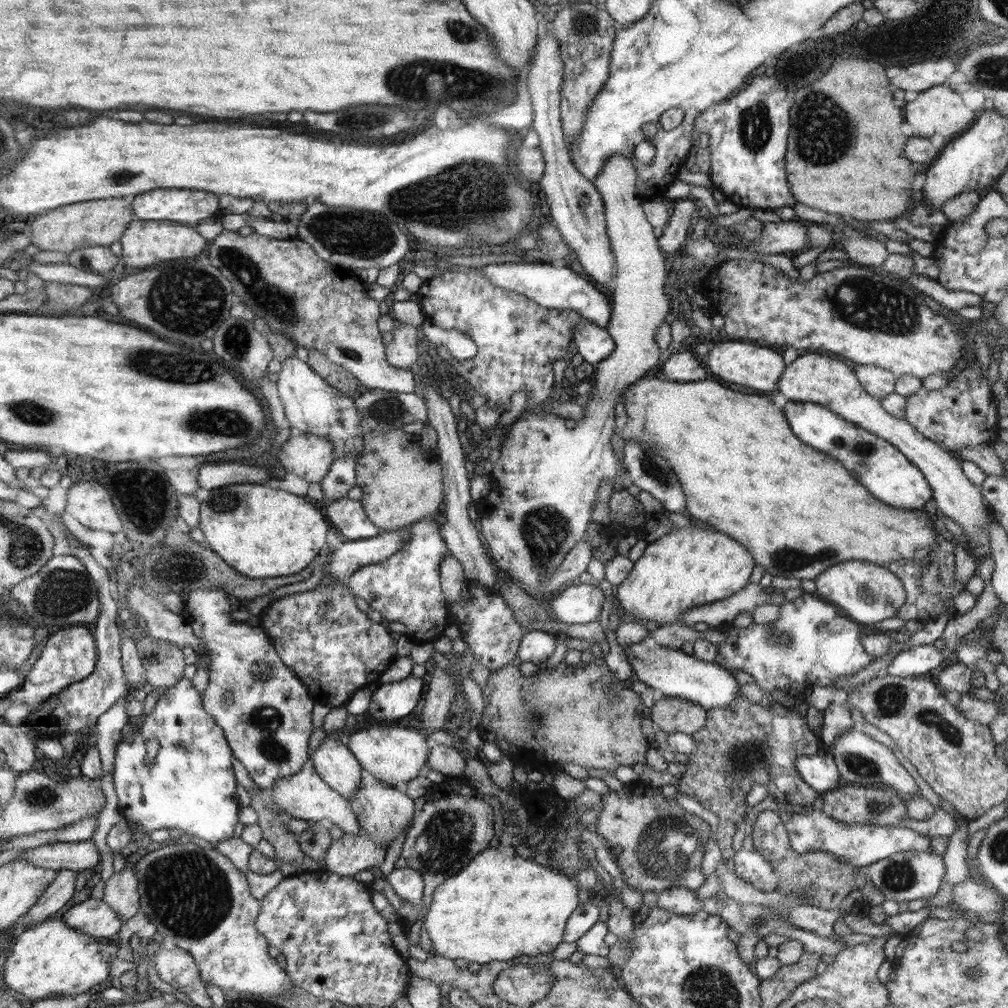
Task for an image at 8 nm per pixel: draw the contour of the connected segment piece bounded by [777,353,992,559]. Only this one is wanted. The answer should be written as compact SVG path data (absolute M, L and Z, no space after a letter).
M814 353L800 356L798 360L794 360L794 362L785 366L784 372L780 380L778 380L777 392L782 392L789 401L816 403L825 406L838 416L844 418L844 420L850 421L852 424L868 432L872 432L872 434L893 444L916 468L922 471L922 474L932 489L932 506L935 509L935 513L940 518L952 518L952 520L958 522L963 528L964 534L969 538L968 551L970 554L976 556L978 559L990 555L991 548L987 528L989 527L989 520L992 518L992 514L987 508L986 499L980 493L980 488L976 487L962 472L961 460L956 454L951 453L939 443L928 440L928 438L921 432L918 432L906 419L894 418L894 416L888 414L879 399L870 396L870 394L864 391L864 388L862 388L862 385L860 385L860 382L855 376L855 369L851 363L841 358L830 356L829 354L818 356L818 354Z

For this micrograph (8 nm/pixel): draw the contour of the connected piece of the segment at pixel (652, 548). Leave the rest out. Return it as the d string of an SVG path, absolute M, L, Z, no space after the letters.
M694 522L691 527L682 527L671 531L666 536L649 543L642 556L633 562L633 572L630 574L630 576L628 576L628 578L626 578L621 585L616 586L615 596L620 610L624 611L624 613L630 613L634 615L634 617L638 617L640 622L642 622L642 625L646 625L646 623L650 621L661 626L667 624L673 625L682 621L682 615L684 615L686 611L690 611L690 609L694 609L696 607L702 607L702 605L716 603L718 601L728 599L736 592L742 590L744 586L747 586L750 583L750 577L753 571L752 569L756 565L757 564L754 562L754 557L739 542L736 542L734 539L730 538L730 536L726 536L726 534L714 529L713 527Z

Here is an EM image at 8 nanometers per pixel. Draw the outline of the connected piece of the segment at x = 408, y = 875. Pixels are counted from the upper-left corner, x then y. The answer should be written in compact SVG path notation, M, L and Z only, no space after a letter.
M396 868L387 877L390 886L415 907L423 905L425 882L422 875L412 868Z

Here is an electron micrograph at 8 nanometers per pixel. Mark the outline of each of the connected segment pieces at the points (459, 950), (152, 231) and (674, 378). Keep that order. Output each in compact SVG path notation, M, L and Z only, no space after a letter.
M497 843L478 854L462 872L446 879L433 892L433 902L423 918L423 928L428 931L433 944L432 952L481 965L553 952L565 941L568 920L579 905L576 883L568 875L522 858L512 845Z
M137 218L129 224L129 228L119 242L123 248L122 262L126 266L144 269L152 264L156 265L160 260L178 260L198 256L206 248L206 240L194 230L194 227L171 221L138 220Z
M690 351L672 353L659 374L670 382L696 382L708 378L706 366Z

